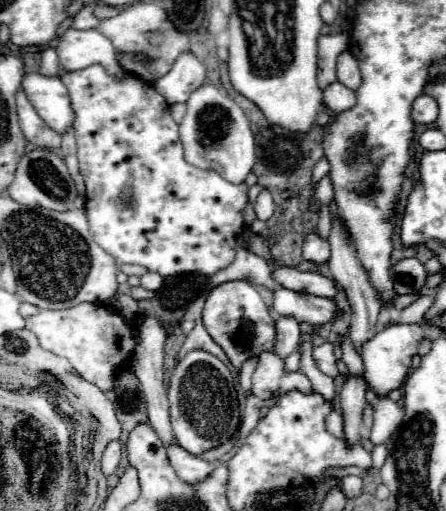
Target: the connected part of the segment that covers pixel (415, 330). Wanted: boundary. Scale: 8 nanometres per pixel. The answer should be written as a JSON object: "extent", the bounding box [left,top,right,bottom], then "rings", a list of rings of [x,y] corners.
{"extent":[361,324,425,394],"rings":[[[391,324],[381,332],[377,332],[377,336],[369,340],[361,350],[367,384],[377,394],[387,394],[393,388],[401,388],[405,376],[411,370],[411,358],[417,354],[417,348],[423,338],[425,338],[425,324]]]}

